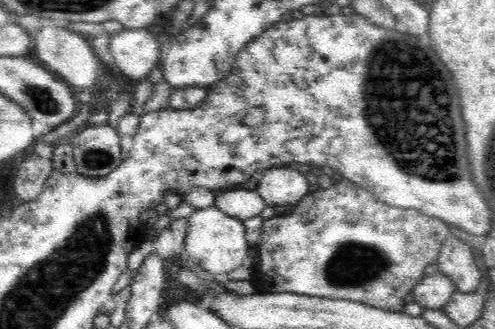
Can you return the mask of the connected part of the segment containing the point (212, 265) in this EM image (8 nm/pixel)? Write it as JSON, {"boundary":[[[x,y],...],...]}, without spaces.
{"boundary":[[[216,206],[196,209],[190,215],[188,232],[183,244],[188,262],[197,263],[214,276],[223,278],[246,260],[248,249],[246,229],[242,220],[228,216]]]}

